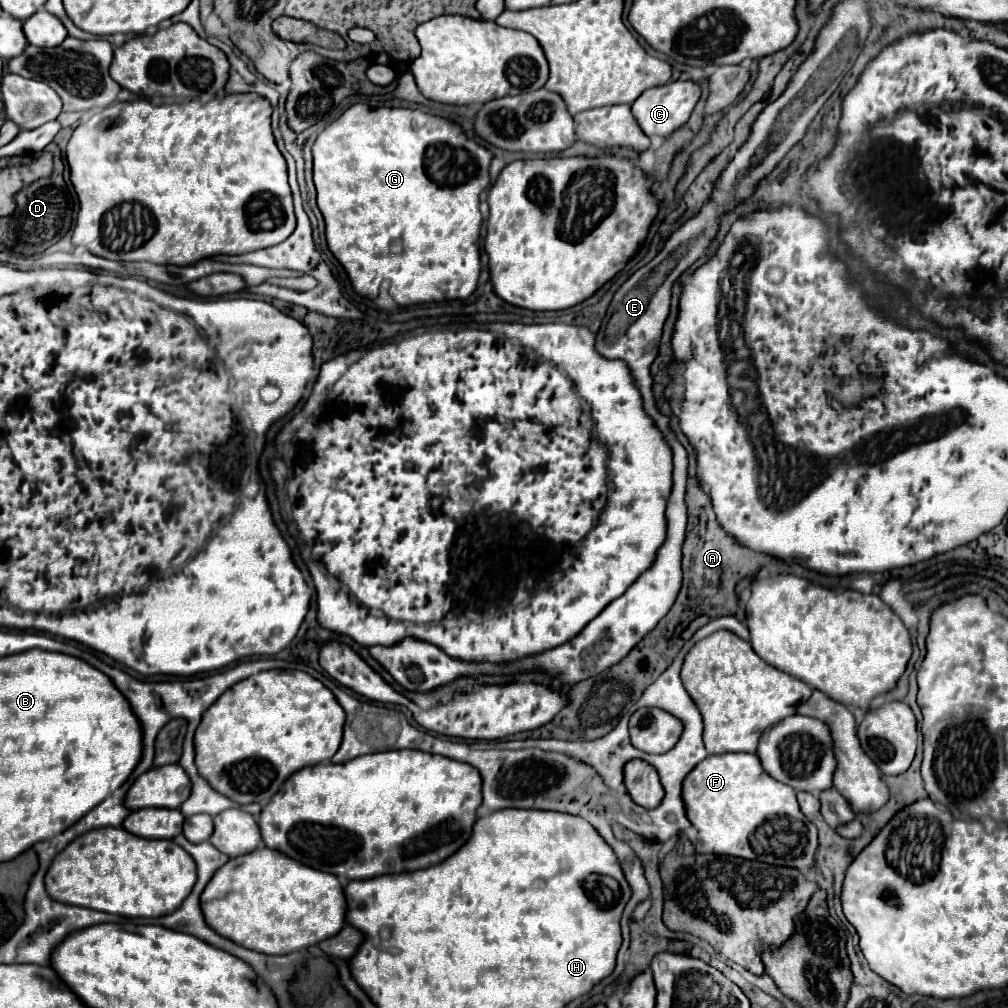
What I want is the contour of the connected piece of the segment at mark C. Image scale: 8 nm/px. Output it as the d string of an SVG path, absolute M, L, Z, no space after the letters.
M674 80L668 82L660 88L646 90L634 104L632 104L632 114L636 114L636 122L642 128L646 136L670 136L676 128L688 122L692 108L696 106L700 98L700 86L690 80Z

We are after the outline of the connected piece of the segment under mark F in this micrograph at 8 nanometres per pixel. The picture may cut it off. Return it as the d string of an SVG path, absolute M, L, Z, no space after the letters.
M732 752L704 758L684 780L682 792L688 818L698 830L700 854L732 854L808 872L818 846L816 826L800 812L796 792L776 782L760 766L756 754Z

